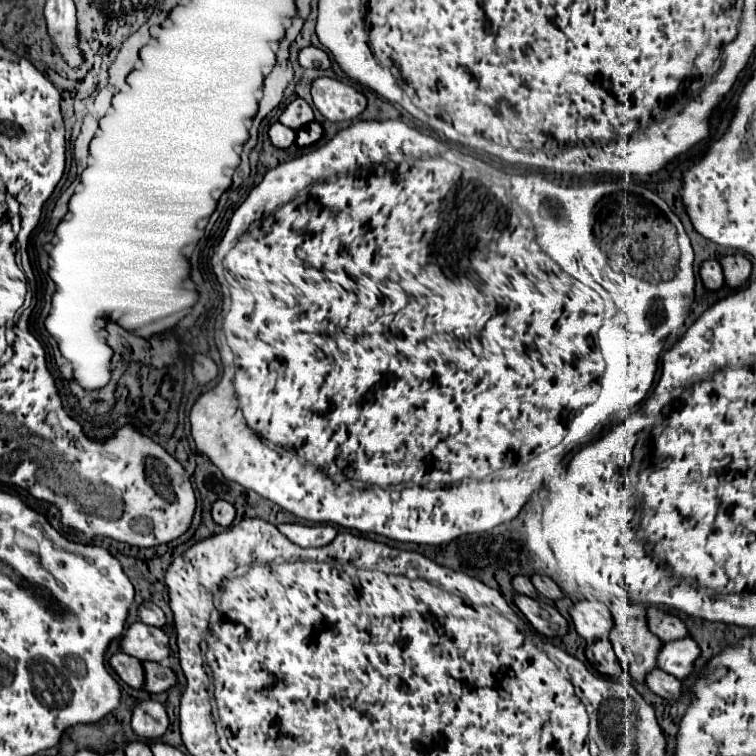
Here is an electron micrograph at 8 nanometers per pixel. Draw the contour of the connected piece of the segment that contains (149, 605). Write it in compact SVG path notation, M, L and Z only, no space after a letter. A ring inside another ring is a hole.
M146 601L146 603L138 605L138 617L140 617L142 623L154 625L154 627L162 627L166 623L166 617L164 617L162 609L158 605L154 605L152 601Z

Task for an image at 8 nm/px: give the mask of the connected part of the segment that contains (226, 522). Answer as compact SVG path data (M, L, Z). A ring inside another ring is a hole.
M218 499L218 501L214 501L214 503L212 503L210 515L212 515L214 523L218 523L218 525L222 525L222 527L230 527L230 525L232 525L232 521L234 521L236 511L234 511L234 507L232 507L228 501Z

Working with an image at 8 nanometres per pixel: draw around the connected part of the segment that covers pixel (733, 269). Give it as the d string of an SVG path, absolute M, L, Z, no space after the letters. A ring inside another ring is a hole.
M730 255L722 259L722 269L724 269L724 277L726 277L726 285L730 289L740 287L752 273L752 263L744 257L744 255Z

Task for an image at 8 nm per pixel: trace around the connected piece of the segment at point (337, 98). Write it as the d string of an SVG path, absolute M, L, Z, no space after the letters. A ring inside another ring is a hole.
M332 77L312 81L312 101L328 121L352 121L366 109L366 97L358 89Z

